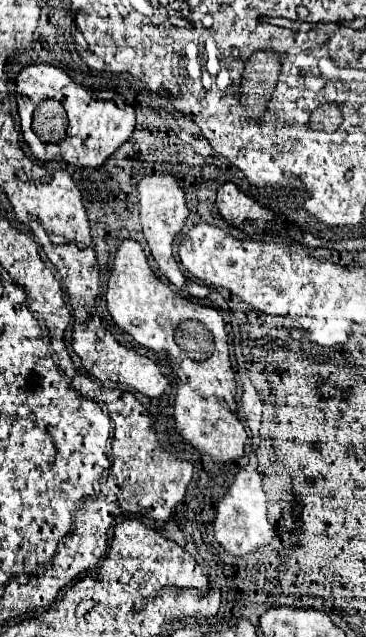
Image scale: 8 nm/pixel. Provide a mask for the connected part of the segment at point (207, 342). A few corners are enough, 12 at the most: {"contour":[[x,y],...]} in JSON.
{"contour":[[193,319],[175,331],[175,343],[195,361],[211,357],[211,331]]}

